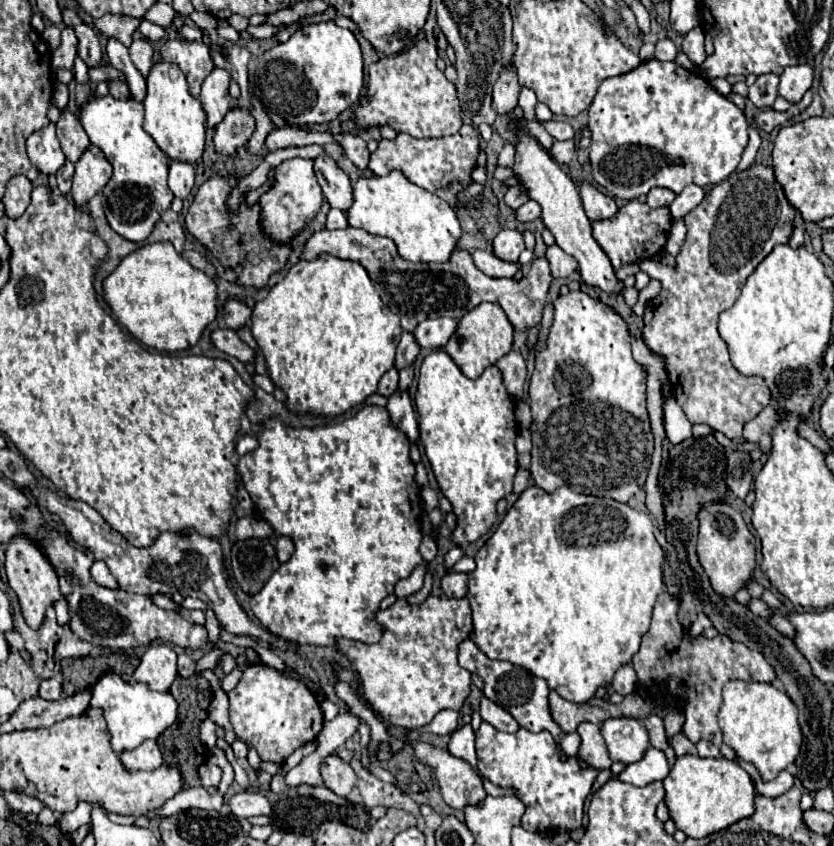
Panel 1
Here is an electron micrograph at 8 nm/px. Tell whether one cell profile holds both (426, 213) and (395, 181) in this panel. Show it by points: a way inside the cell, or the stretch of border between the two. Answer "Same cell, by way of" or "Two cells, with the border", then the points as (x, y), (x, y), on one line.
Same cell, by way of (423, 212)

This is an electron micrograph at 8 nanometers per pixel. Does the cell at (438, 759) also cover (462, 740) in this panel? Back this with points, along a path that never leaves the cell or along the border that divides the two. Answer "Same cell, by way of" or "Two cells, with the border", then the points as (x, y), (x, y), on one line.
Two cells, with the border (449, 751), (452, 756), (471, 764), (471, 767), (475, 769), (476, 774), (480, 777)

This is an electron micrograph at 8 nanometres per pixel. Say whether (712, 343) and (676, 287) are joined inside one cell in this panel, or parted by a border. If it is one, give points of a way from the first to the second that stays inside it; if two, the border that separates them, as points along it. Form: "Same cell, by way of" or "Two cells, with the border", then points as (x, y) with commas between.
Same cell, by way of (711, 330), (697, 313)

